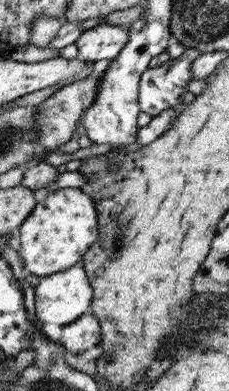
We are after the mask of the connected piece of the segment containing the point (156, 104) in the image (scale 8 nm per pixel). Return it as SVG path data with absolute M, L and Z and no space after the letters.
M189 49L176 60L146 69L139 82L139 109L155 117L168 108L182 107L190 99L187 89L192 80L190 65L198 56L197 51Z

